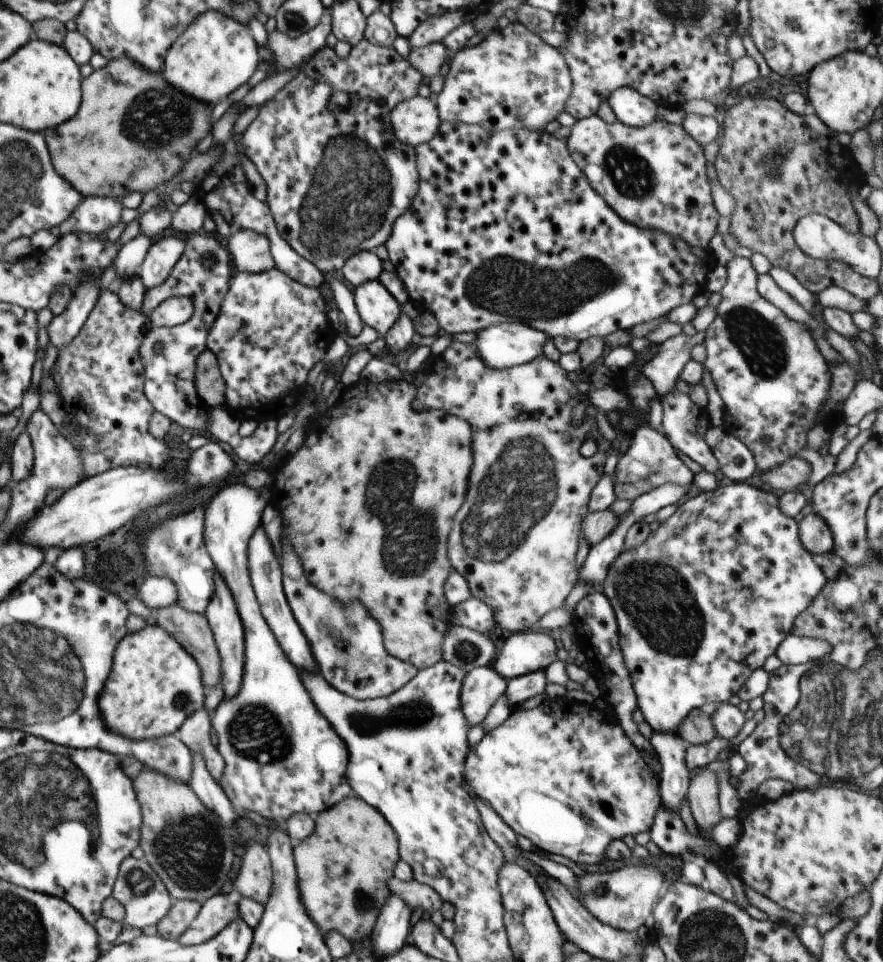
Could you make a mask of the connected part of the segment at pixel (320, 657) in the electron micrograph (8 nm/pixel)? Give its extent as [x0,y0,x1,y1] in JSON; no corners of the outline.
[280,529,420,700]

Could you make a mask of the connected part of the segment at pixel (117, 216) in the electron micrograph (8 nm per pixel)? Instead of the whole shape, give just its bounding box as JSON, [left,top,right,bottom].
[50,197,123,237]

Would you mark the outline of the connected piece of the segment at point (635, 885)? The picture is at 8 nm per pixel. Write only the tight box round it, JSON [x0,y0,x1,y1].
[577,866,666,932]

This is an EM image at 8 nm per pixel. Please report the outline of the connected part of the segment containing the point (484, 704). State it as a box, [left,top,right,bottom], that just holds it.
[460,666,508,728]

